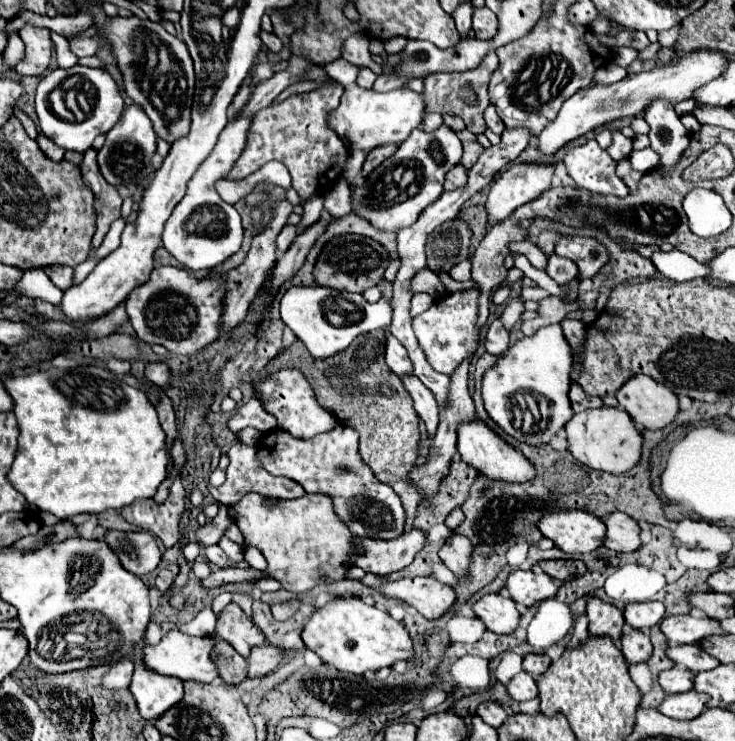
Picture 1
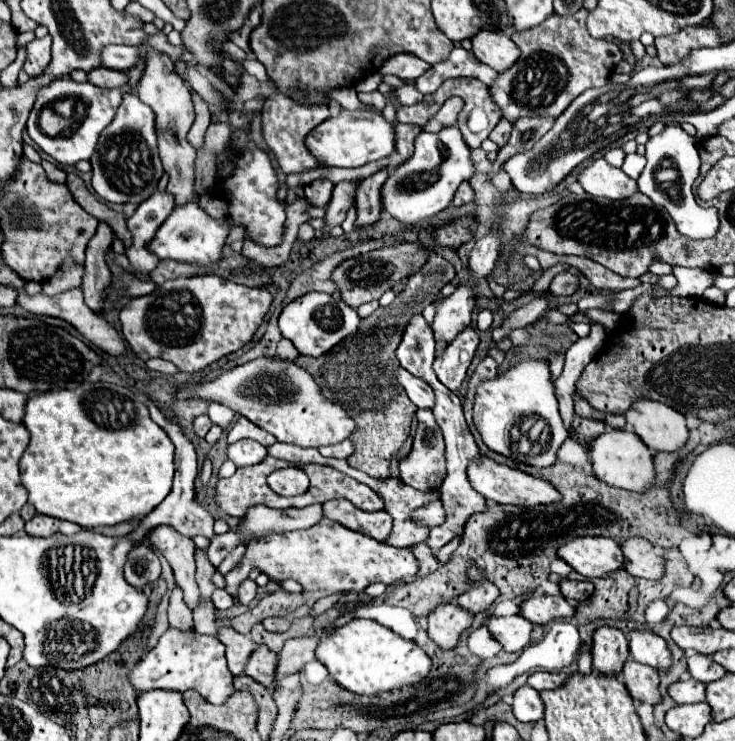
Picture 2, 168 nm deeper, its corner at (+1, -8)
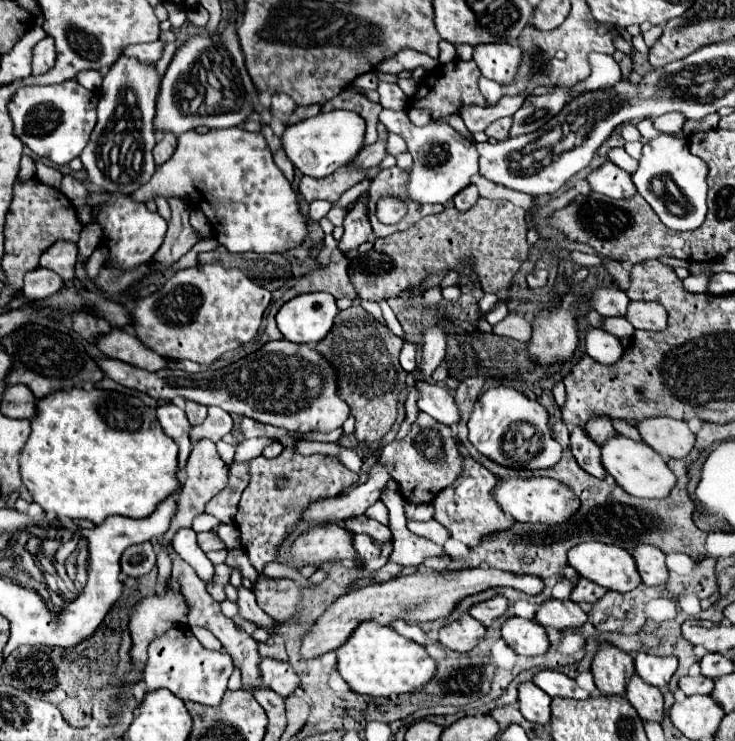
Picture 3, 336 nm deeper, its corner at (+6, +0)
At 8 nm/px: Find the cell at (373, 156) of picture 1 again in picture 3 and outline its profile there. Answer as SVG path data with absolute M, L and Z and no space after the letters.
M359 201L357 207L353 211L347 213L345 217L345 233L343 233L343 239L339 241L337 249L347 257L351 259L351 251L357 249L361 243L369 241L371 237L371 225L369 225L369 219L367 219L367 207L365 207L365 201Z

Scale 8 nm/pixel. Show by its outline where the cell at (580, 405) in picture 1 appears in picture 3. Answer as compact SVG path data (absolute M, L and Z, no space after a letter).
M575 427L573 433L571 433L571 451L573 451L573 457L577 459L579 467L585 469L589 475L597 477L597 479L605 479L607 473L605 473L605 467L601 465L601 453L599 453L599 445L593 443L589 439L589 435Z

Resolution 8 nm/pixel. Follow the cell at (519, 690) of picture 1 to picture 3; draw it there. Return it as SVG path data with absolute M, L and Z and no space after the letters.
M523 683L519 687L519 709L527 721L539 725L551 721L551 697L533 683Z

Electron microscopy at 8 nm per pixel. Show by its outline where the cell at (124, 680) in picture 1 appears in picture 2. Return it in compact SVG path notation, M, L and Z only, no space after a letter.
M170 627L160 639L154 649L150 649L144 659L134 665L128 673L128 681L132 687L140 691L148 689L170 689L184 693L186 689L198 691L206 701L214 705L222 705L232 693L232 673L226 665L226 645L210 635L200 635L196 631L178 631Z

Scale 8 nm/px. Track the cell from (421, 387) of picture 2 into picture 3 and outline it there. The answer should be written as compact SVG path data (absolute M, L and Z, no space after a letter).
M417 381L417 387L419 387L419 401L417 401L417 407L431 415L433 419L437 419L439 423L447 425L447 427L453 427L459 423L461 415L459 415L459 409L455 405L455 399L453 395L437 385L437 383L429 383L429 381Z

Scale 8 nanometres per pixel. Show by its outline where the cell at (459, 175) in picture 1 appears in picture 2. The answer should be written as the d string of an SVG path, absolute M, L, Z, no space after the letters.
M464 181L464 183L458 187L458 191L456 191L452 203L454 203L454 205L464 205L464 203L470 203L472 199L474 199L474 191L472 191L470 183Z

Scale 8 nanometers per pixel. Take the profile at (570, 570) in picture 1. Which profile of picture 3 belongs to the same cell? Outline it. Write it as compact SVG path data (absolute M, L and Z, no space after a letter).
M579 577L577 585L575 585L573 593L571 593L571 601L575 601L575 603L595 603L595 601L599 601L603 597L603 593L605 593L603 587L595 585L589 579Z

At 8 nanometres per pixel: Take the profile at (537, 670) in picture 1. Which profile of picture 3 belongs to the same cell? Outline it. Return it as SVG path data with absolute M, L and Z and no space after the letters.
M539 671L535 673L533 683L541 687L551 697L565 697L565 699L589 699L591 693L581 689L571 677L559 671Z

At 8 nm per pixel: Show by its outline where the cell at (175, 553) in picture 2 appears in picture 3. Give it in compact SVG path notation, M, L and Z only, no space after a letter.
M169 547L171 551L171 561L173 561L173 577L175 581L179 581L181 585L181 593L185 595L185 599L189 601L189 625L199 625L199 627L205 627L209 629L221 643L223 643L223 651L231 655L233 659L233 665L241 669L241 681L243 681L243 687L245 689L261 689L265 687L263 681L261 681L261 673L259 673L259 653L257 653L257 643L245 633L241 631L231 619L227 619L223 613L221 613L221 607L219 603L207 593L205 589L205 583L197 577L197 573L193 571L193 567L189 563L185 563L175 551L173 547Z

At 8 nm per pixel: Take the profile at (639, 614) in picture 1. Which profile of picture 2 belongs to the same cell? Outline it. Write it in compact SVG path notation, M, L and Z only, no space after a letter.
M632 629L630 631L630 655L636 661L646 663L646 665L650 665L650 667L654 667L658 671L668 669L670 663L672 663L666 641L654 631Z

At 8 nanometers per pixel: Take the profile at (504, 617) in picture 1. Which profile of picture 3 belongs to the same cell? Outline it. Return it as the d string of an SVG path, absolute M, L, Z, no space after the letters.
M513 617L507 619L503 629L501 629L503 641L515 649L519 655L527 655L527 657L535 657L535 655L545 655L549 649L549 639L547 639L547 631L529 619L521 619L521 617Z

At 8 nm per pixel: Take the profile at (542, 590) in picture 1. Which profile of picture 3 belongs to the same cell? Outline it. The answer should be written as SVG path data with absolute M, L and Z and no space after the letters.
M551 599L539 607L535 621L543 627L551 627L557 631L571 631L585 625L587 613L573 601Z

